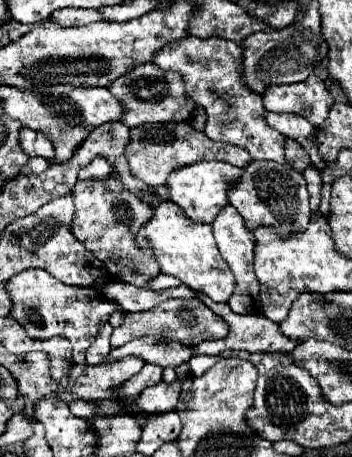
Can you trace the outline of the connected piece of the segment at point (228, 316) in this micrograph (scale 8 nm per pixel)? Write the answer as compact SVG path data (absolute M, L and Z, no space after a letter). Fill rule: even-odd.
M198 294L204 304L216 312L218 316L224 318L230 325L230 334L222 340L204 340L200 342L198 346L192 348L192 354L208 354L208 356L218 356L226 350L246 350L246 352L292 352L294 346L296 346L296 340L290 340L286 338L280 330L278 330L278 324L264 318L264 316L256 316L256 314L236 314L230 310L228 304L218 304L218 302L212 302L210 298L206 298L204 294Z

